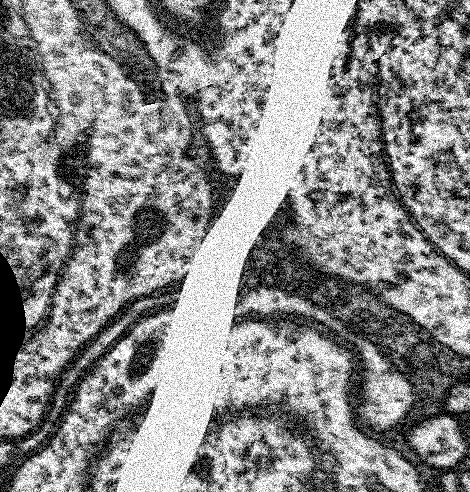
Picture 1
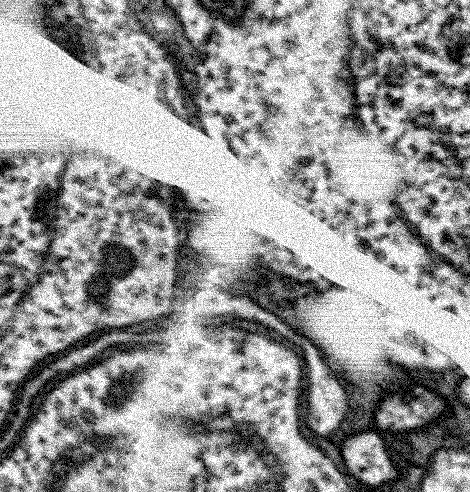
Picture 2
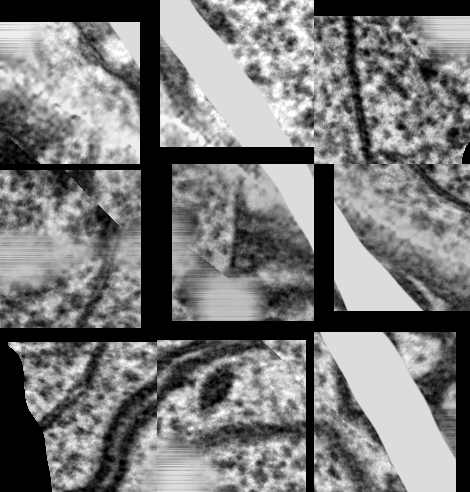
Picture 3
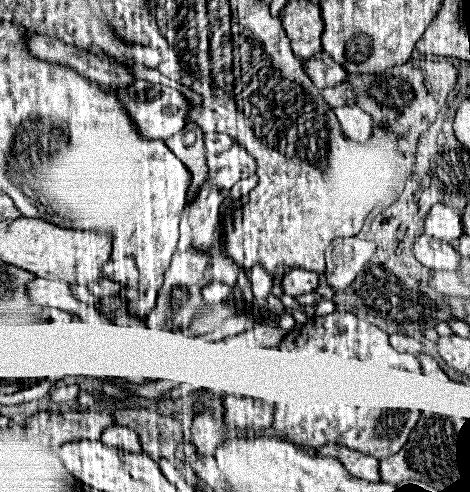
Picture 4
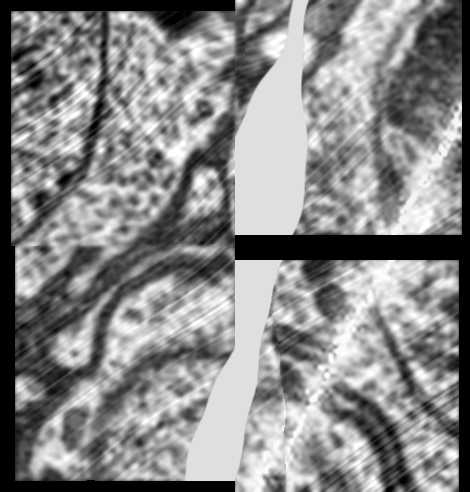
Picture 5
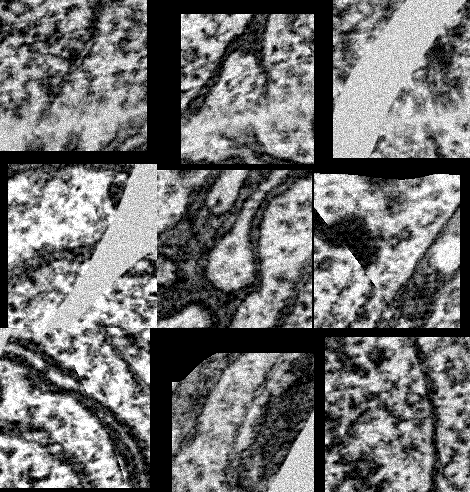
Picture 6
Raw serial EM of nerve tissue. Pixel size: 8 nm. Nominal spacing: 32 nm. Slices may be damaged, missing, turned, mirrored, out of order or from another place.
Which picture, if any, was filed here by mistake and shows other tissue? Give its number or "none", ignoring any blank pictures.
4

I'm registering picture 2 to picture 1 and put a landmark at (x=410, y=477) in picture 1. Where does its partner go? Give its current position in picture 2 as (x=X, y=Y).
(x=340, y=489)

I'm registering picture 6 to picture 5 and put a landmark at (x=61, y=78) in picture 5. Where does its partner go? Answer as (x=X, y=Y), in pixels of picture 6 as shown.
(x=382, y=467)

